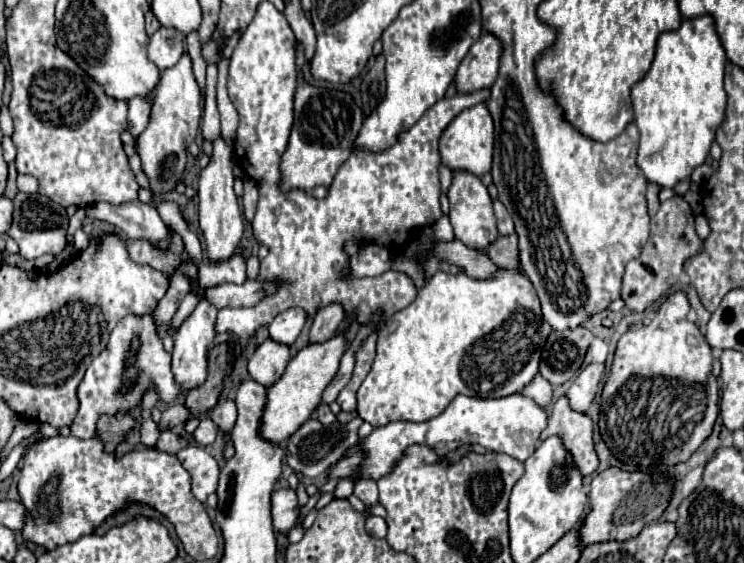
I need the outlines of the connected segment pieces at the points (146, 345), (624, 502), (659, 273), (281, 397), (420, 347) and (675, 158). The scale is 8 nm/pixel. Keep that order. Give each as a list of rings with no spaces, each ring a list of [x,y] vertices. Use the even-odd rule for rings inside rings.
[[[149,312],[145,316],[129,314],[113,328],[107,348],[91,362],[91,366],[87,368],[87,372],[79,384],[77,394],[79,394],[81,406],[79,406],[77,418],[71,424],[71,434],[77,438],[91,438],[97,430],[97,420],[101,414],[113,416],[119,412],[131,412],[143,400],[143,396],[151,384],[155,384],[157,398],[165,404],[173,402],[181,394],[181,386],[177,386],[173,372],[171,372],[171,352],[167,352],[163,348],[153,312]],[[135,338],[139,338],[139,350],[133,350]],[[125,364],[135,366],[135,370],[137,370],[135,382],[123,380]],[[123,388],[127,388],[127,390],[123,390]]]
[[[607,468],[605,472],[593,476],[591,492],[589,492],[589,510],[579,526],[579,542],[581,546],[607,542],[607,540],[629,540],[635,538],[645,524],[657,520],[669,504],[673,490],[673,480],[663,478],[661,484],[653,484],[651,476],[643,472],[625,472],[621,468]]]
[[[673,196],[661,202],[659,212],[651,218],[651,234],[647,244],[641,250],[641,256],[631,260],[625,268],[623,286],[621,286],[621,300],[631,312],[645,312],[653,302],[661,300],[671,286],[677,284],[683,266],[689,258],[701,254],[705,248],[703,240],[695,232],[695,218],[691,206],[683,200],[683,196]]]
[[[337,332],[333,334],[333,338],[329,338],[329,342],[307,344],[303,350],[299,350],[295,358],[291,358],[283,376],[273,386],[269,386],[267,404],[265,404],[265,412],[261,420],[263,438],[277,444],[289,438],[291,434],[295,434],[301,428],[301,424],[305,424],[311,418],[315,408],[321,404],[323,390],[329,386],[329,382],[335,378],[339,370],[339,360],[345,348],[347,348],[347,338],[343,332]]]
[[[499,270],[491,280],[475,280],[459,272],[457,276],[437,272],[417,298],[393,314],[377,336],[377,356],[357,390],[357,414],[373,428],[393,420],[425,422],[439,416],[457,396],[503,398],[519,392],[537,374],[541,348],[551,326],[541,314],[541,302],[533,284],[519,270]]]
[[[711,16],[683,20],[679,30],[659,36],[655,60],[647,76],[631,90],[635,124],[641,134],[637,166],[647,182],[675,188],[677,182],[687,180],[709,156],[715,132],[725,116],[725,62],[725,50]]]

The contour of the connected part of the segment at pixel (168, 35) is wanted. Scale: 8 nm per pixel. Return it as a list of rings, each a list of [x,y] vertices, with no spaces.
[[[159,28],[149,42],[149,60],[159,70],[173,68],[185,52],[183,42],[185,42],[185,36],[175,28]]]

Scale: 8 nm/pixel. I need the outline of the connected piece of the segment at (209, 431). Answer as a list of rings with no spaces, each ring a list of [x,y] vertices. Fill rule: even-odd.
[[[203,416],[203,418],[199,420],[197,430],[193,432],[193,438],[195,438],[197,444],[201,444],[201,446],[213,444],[215,438],[217,438],[217,426],[215,426],[215,422],[213,422],[209,416]]]

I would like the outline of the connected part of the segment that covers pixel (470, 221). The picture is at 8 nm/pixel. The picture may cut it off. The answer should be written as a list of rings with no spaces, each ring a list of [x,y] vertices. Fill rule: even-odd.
[[[455,172],[447,198],[451,204],[449,220],[451,220],[457,240],[461,240],[469,248],[485,250],[485,246],[489,246],[491,242],[499,238],[497,218],[493,218],[493,200],[487,192],[487,186],[481,182],[481,178],[477,178],[471,172]]]

